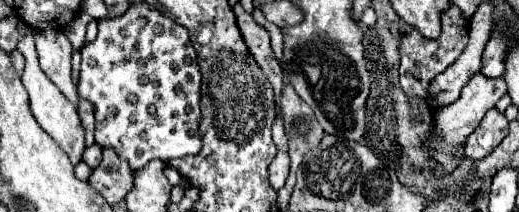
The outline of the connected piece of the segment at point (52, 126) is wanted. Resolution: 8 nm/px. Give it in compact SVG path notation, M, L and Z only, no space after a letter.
M27 30L21 34L21 40L17 44L17 50L25 56L25 70L23 70L23 86L29 92L29 100L31 100L31 112L35 116L35 120L39 122L39 126L67 152L67 156L71 158L73 164L77 164L81 160L81 154L85 150L85 138L83 138L83 126L79 120L79 114L75 110L75 106L63 96L63 92L47 78L47 74L41 70L39 60L37 60L37 50L35 50L35 42L33 42L33 32Z

